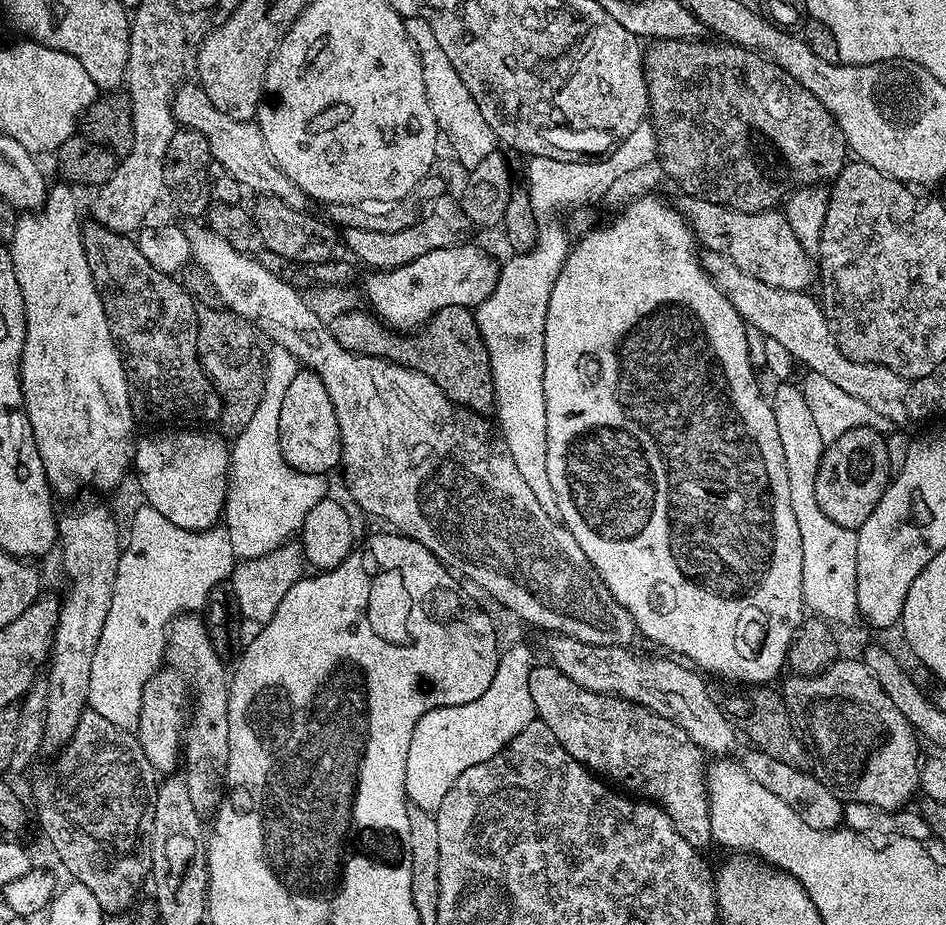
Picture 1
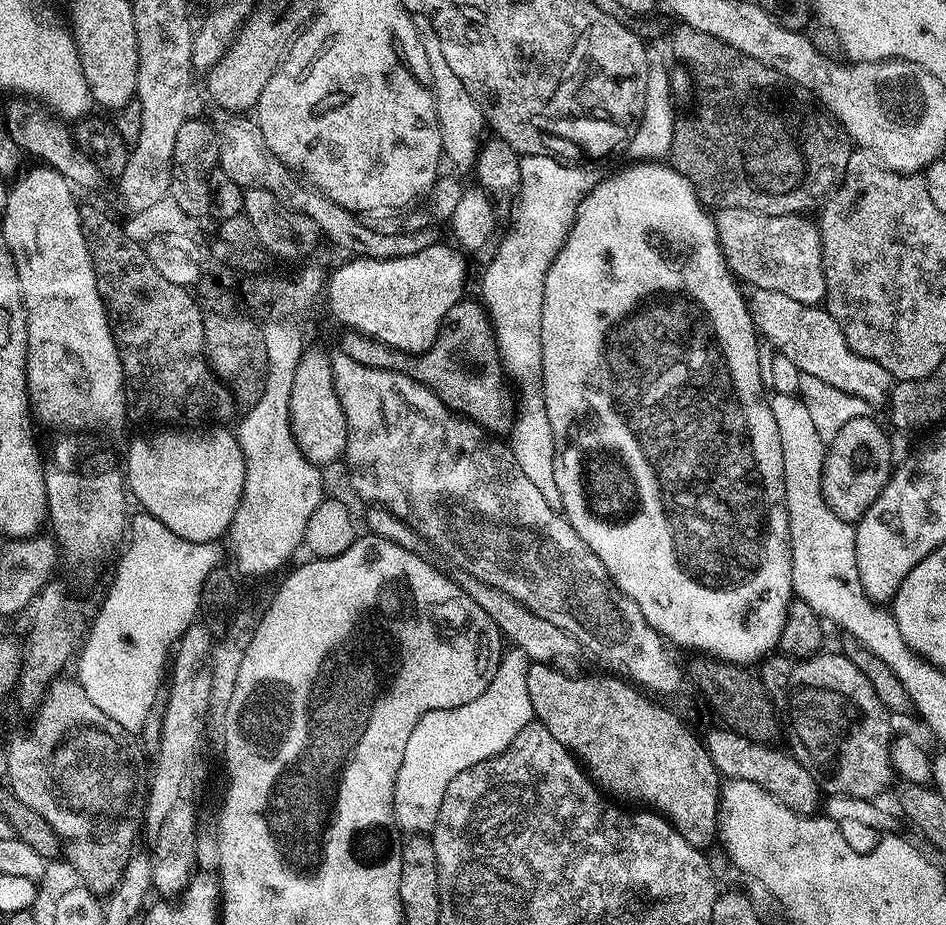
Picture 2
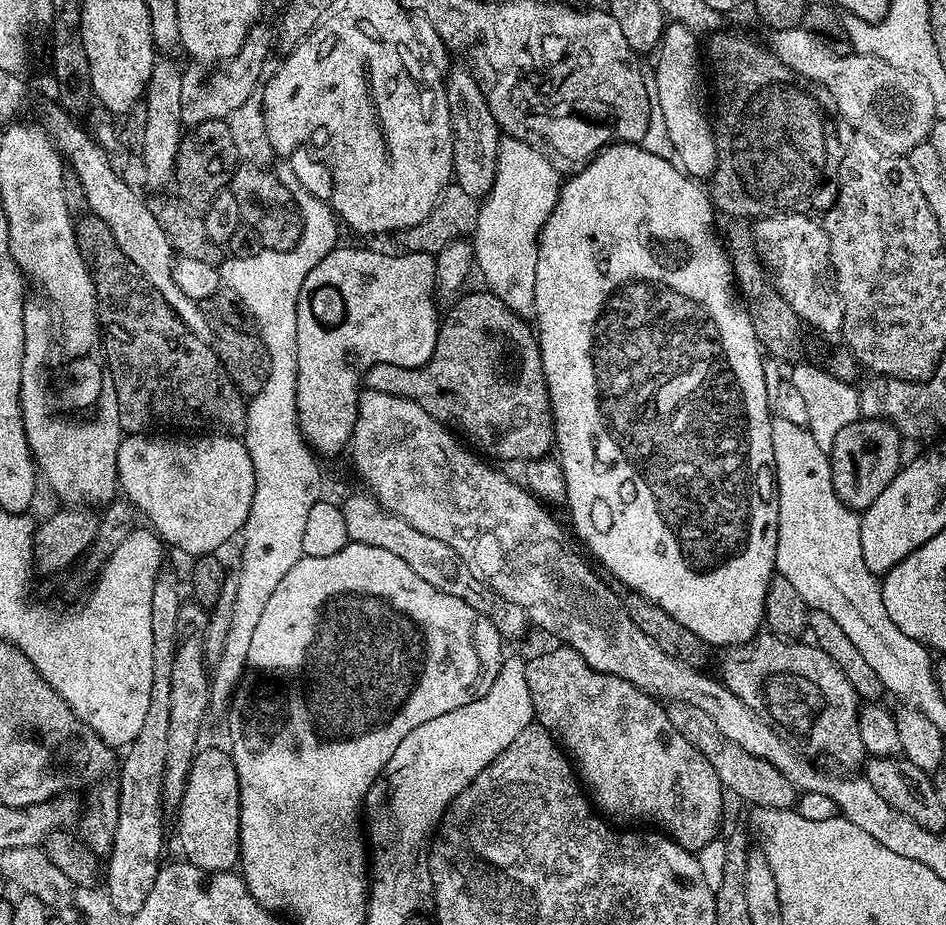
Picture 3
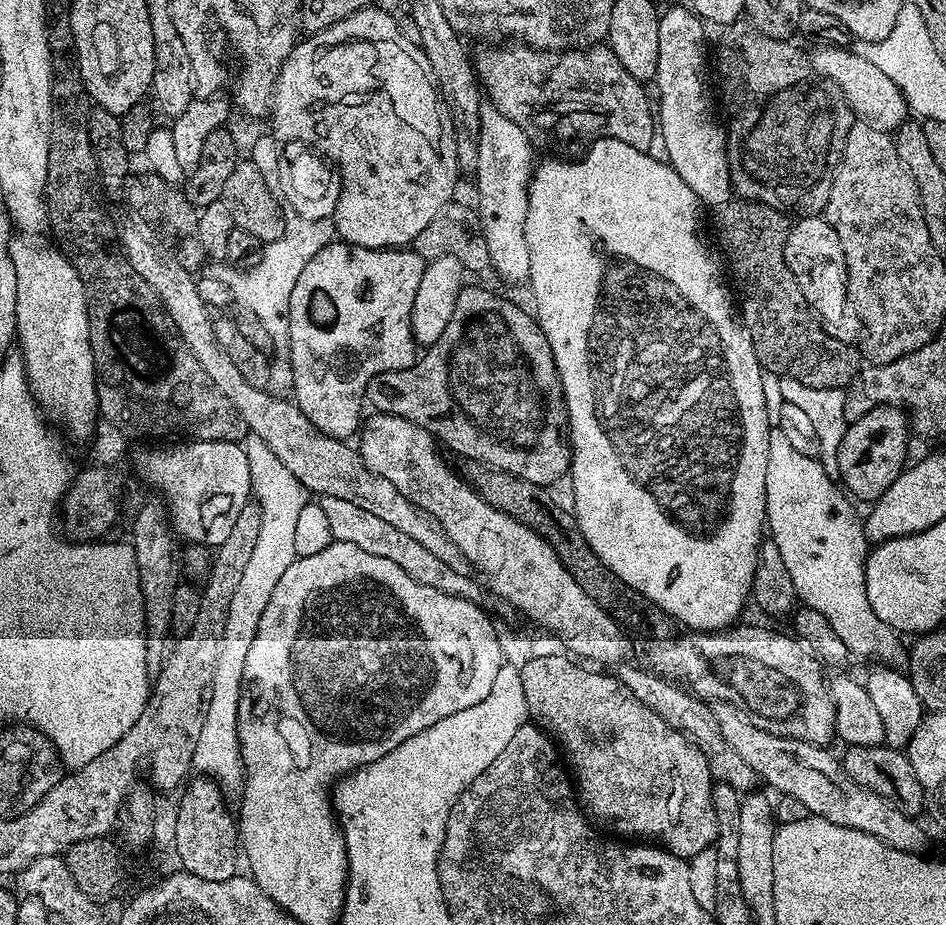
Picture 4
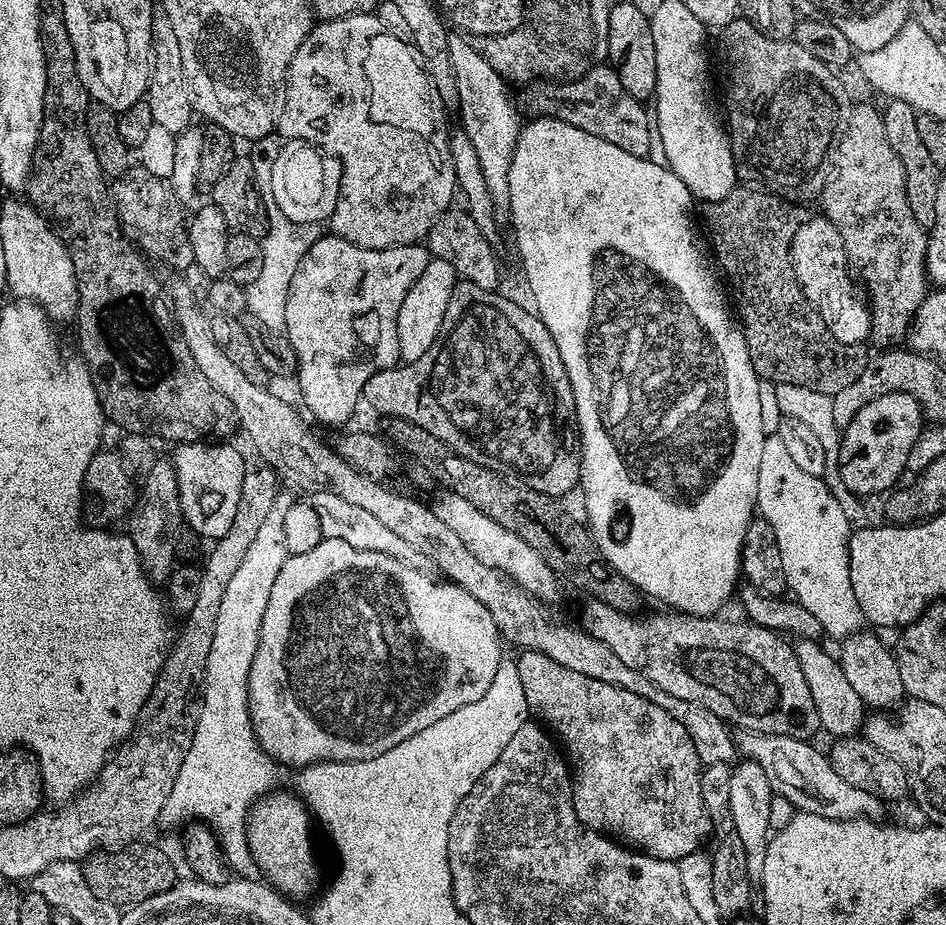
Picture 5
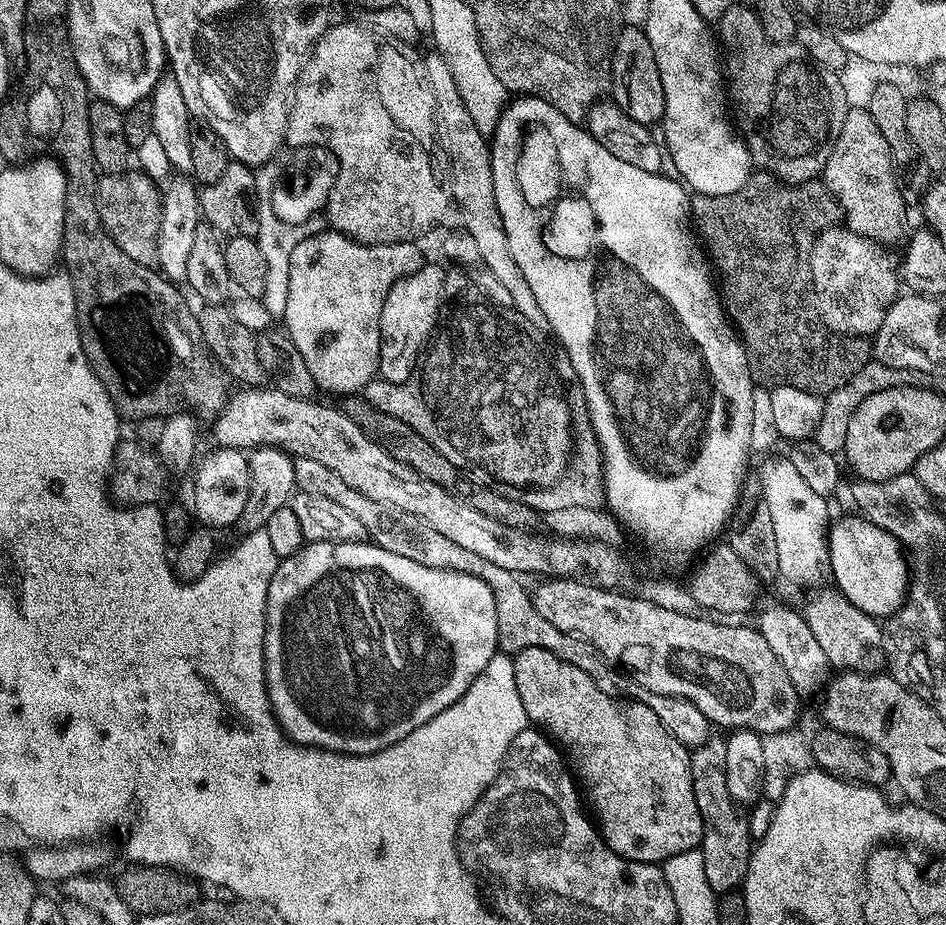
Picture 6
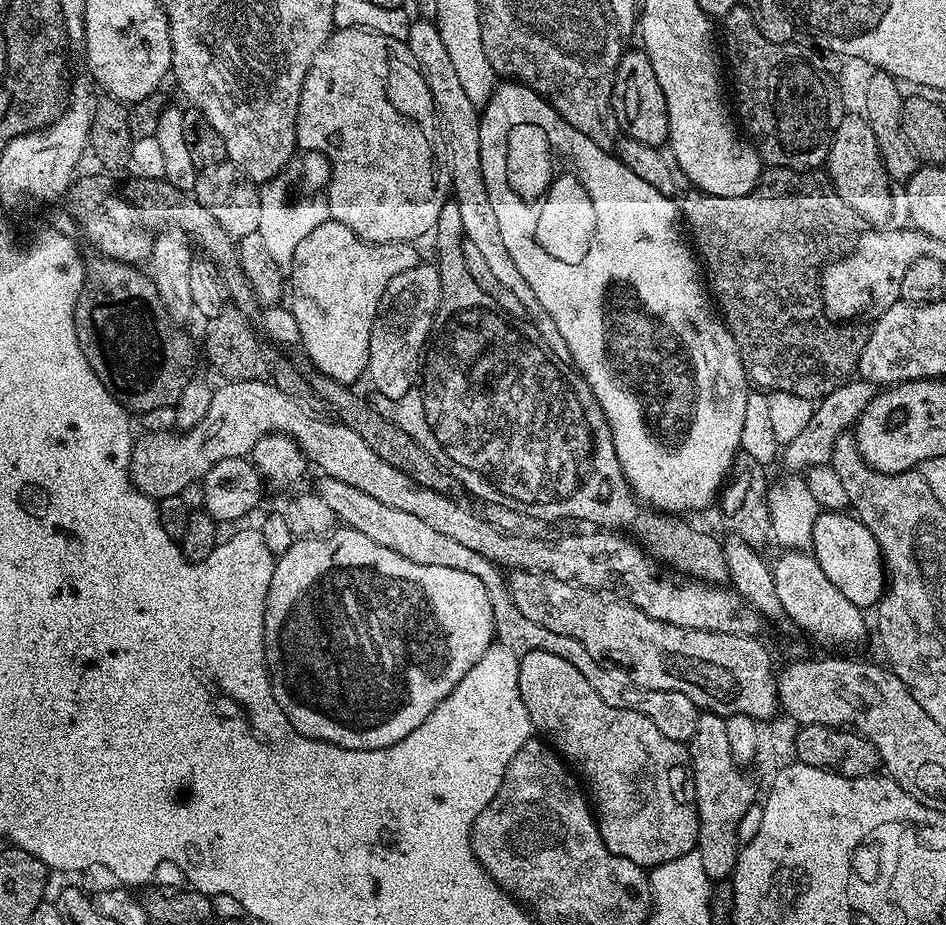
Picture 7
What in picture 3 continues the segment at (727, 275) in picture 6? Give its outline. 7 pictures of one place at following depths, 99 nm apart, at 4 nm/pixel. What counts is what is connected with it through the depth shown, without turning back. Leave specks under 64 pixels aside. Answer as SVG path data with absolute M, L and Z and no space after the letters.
M744 222L733 224L736 225L728 232L726 251L729 260L732 261L735 287L748 309L756 336L760 339L761 349L771 359L773 356L776 360L799 361L801 359L800 351L804 348L804 340L800 337L802 321L798 318L798 314L794 314L790 302L786 302L786 298L776 288L768 269L764 267L764 261L756 252L756 243L752 237L751 227Z

